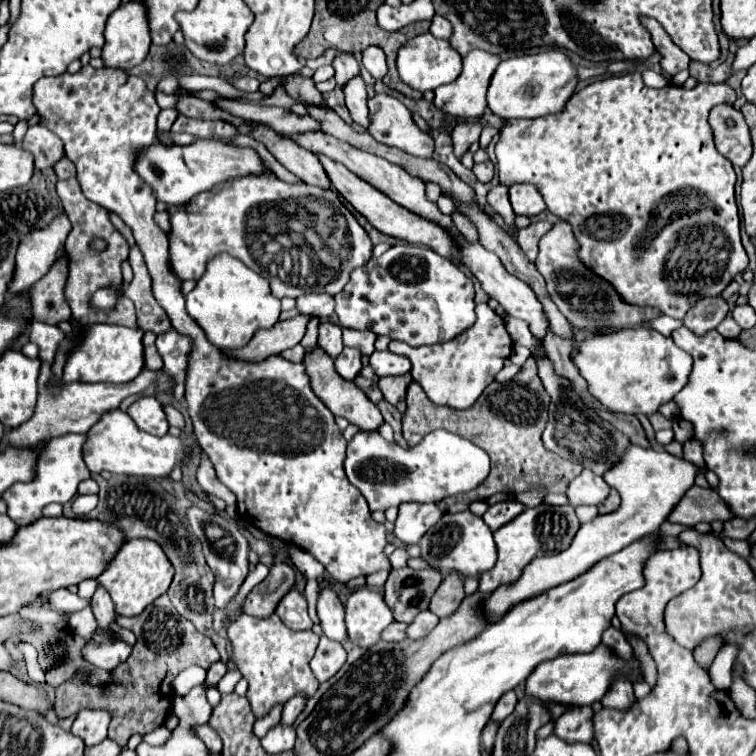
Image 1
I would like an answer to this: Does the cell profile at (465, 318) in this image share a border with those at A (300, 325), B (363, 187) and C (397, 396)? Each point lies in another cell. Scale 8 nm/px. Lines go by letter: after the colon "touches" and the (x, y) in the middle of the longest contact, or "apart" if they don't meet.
A: apart
B: touches (427, 247)
C: apart

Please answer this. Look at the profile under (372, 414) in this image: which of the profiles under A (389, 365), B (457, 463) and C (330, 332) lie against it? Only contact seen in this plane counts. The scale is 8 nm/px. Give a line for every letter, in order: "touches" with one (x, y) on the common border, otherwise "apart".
A: apart
B: touches (368, 432)
C: touches (325, 353)

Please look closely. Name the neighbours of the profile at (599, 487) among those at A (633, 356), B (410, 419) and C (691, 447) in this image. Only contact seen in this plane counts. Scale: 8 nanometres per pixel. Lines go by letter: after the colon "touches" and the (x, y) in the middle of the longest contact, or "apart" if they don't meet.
A: apart
B: touches (575, 476)
C: apart

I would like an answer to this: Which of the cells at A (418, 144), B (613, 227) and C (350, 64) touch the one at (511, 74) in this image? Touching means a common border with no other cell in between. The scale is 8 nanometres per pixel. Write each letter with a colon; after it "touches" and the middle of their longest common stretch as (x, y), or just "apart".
A: apart
B: touches (541, 116)
C: apart

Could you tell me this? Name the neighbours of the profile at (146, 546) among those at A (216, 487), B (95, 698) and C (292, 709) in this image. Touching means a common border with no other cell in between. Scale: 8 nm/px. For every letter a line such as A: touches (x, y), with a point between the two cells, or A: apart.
A: apart
B: touches (143, 610)
C: apart

